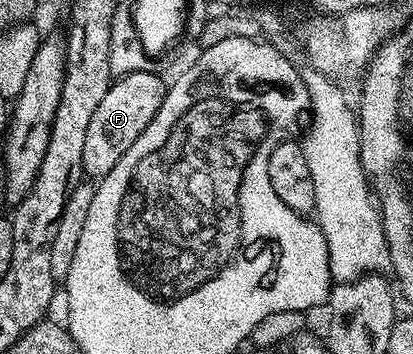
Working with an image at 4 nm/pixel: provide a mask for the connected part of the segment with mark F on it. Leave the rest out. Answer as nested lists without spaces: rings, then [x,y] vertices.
[[[156,70],[129,71],[126,75],[114,78],[109,84],[103,101],[95,108],[87,124],[87,138],[83,145],[83,172],[90,180],[99,181],[115,165],[119,165],[119,157],[139,141],[143,129],[151,125],[155,113],[159,113],[159,105],[163,105],[167,90],[166,80],[157,76]]]

